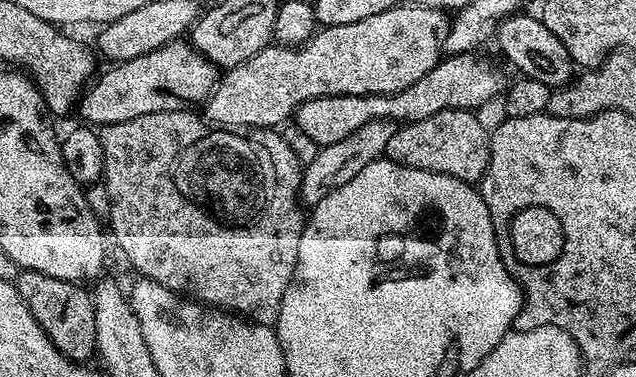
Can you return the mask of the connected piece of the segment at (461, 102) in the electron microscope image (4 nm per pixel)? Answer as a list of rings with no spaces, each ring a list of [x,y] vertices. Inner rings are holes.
[[[484,53],[467,55],[449,55],[441,58],[426,77],[414,81],[406,89],[393,95],[323,95],[311,99],[297,107],[294,112],[294,124],[317,148],[334,145],[338,141],[346,141],[350,133],[358,133],[362,125],[375,119],[390,119],[403,125],[422,121],[426,117],[434,117],[434,113],[442,113],[451,107],[459,111],[480,109],[483,103],[499,96],[505,90],[504,75],[487,59]]]

